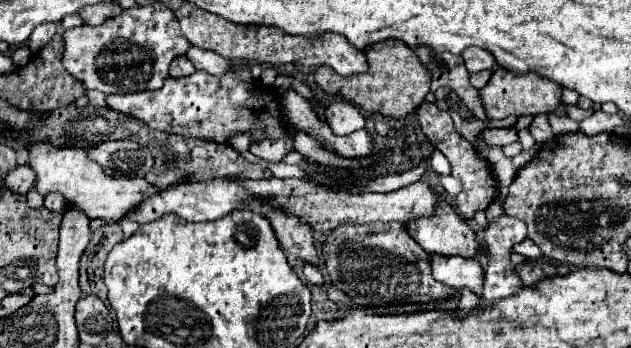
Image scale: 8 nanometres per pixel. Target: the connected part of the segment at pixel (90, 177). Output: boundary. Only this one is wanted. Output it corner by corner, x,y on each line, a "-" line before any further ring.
43,140
29,148
29,160
25,166
35,172
35,190
41,196
47,196
49,192
59,192
75,210
83,212
87,218
119,220
147,194
151,196
157,192
157,188
143,178
107,176
103,168
89,158
85,148
57,148
49,140

